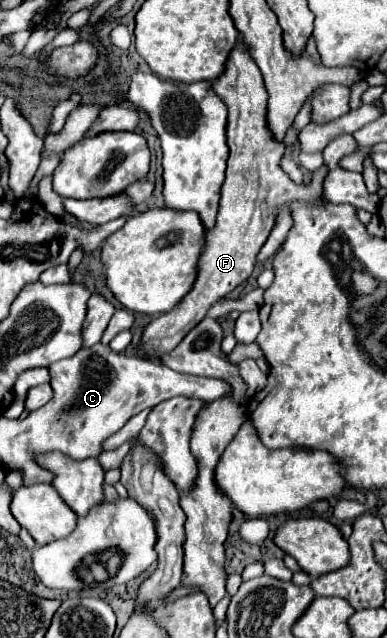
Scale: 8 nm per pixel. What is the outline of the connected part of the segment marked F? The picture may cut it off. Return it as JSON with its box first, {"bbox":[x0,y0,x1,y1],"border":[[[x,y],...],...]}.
{"bbox":[142,41,328,357],"border":[[[238,41],[232,49],[224,73],[214,81],[214,93],[228,107],[226,137],[230,147],[226,181],[222,185],[220,209],[214,229],[206,233],[206,245],[198,261],[198,275],[184,299],[168,313],[156,317],[148,323],[142,335],[142,355],[160,357],[172,351],[186,333],[202,321],[206,311],[218,299],[232,293],[240,283],[244,283],[256,265],[258,251],[268,239],[274,227],[274,211],[278,205],[288,205],[290,201],[320,201],[322,181],[328,175],[328,167],[323,164],[312,174],[309,185],[296,187],[296,183],[280,169],[280,159],[284,155],[284,145],[274,139],[268,129],[268,93],[262,81],[262,73],[248,53],[246,43]]]}

